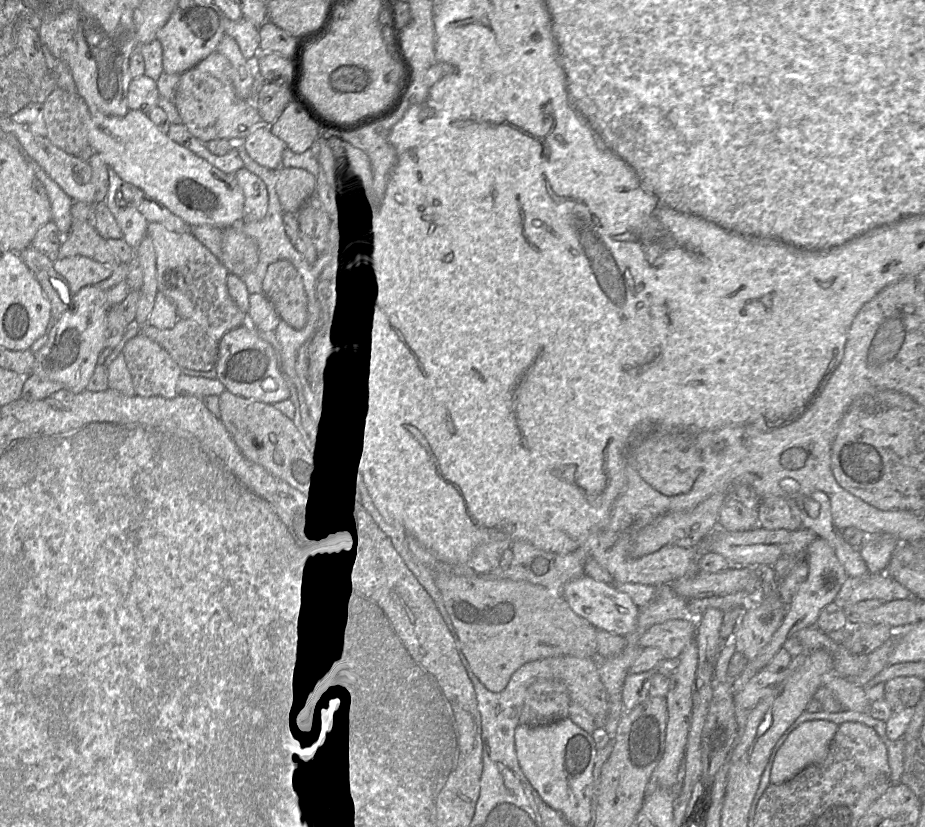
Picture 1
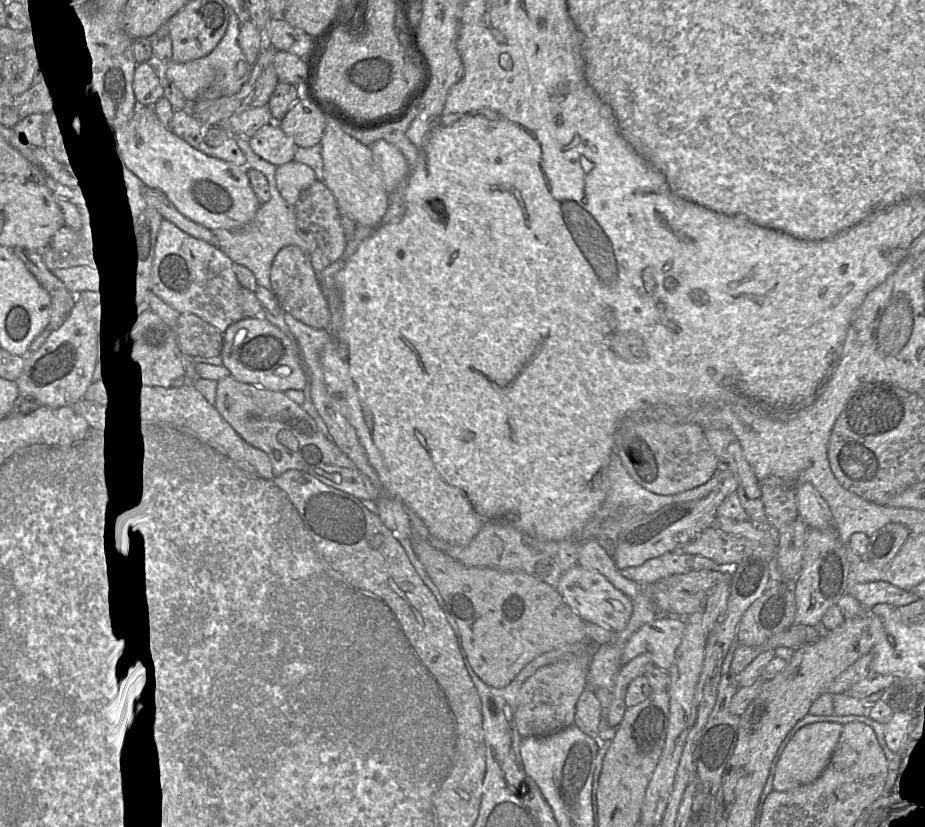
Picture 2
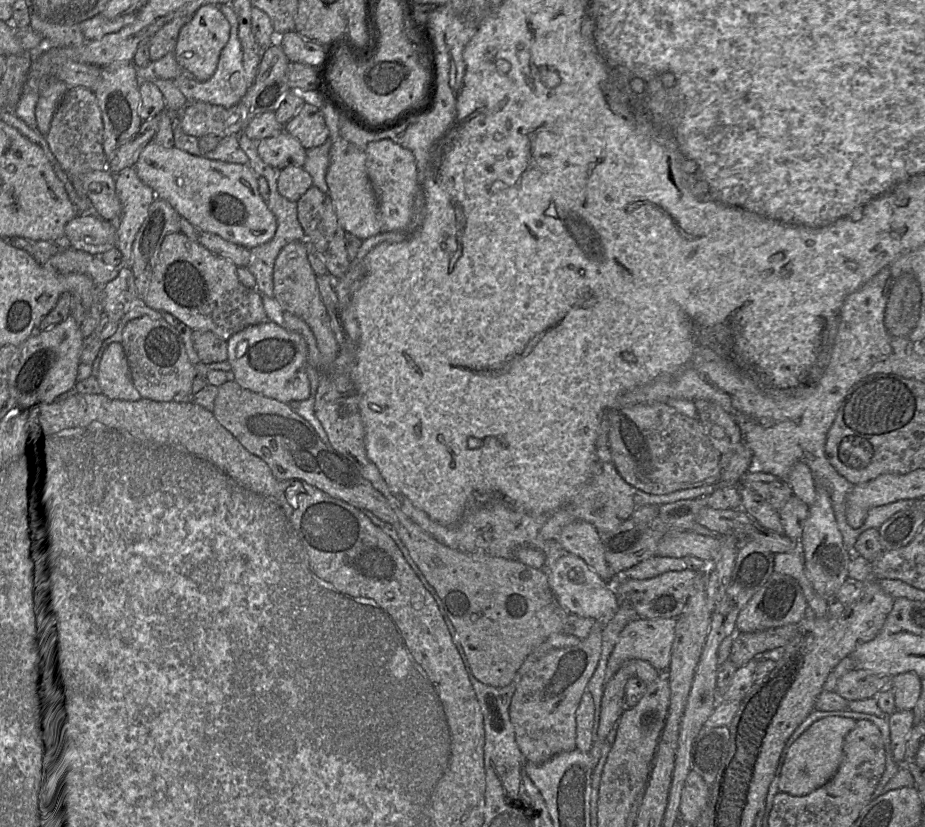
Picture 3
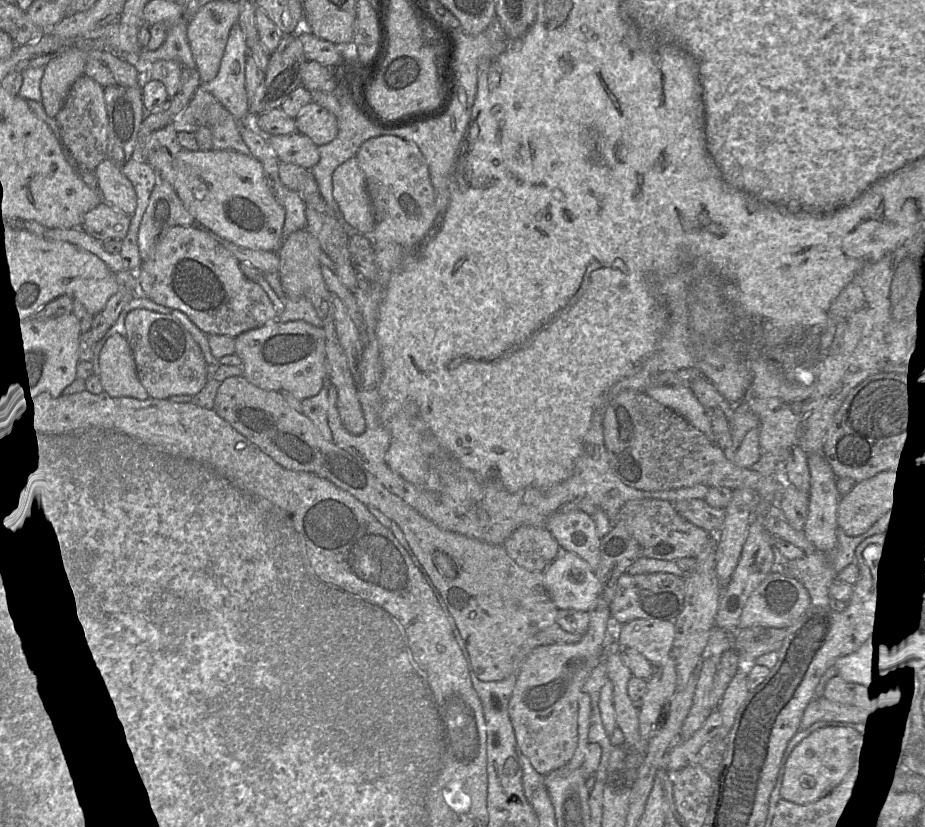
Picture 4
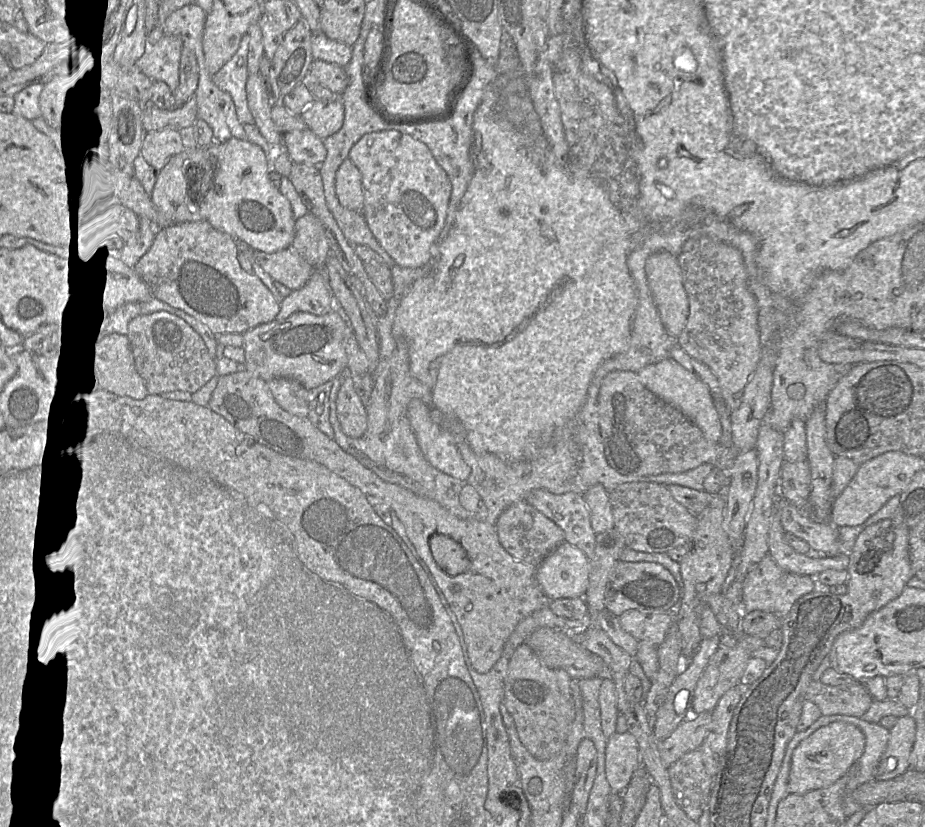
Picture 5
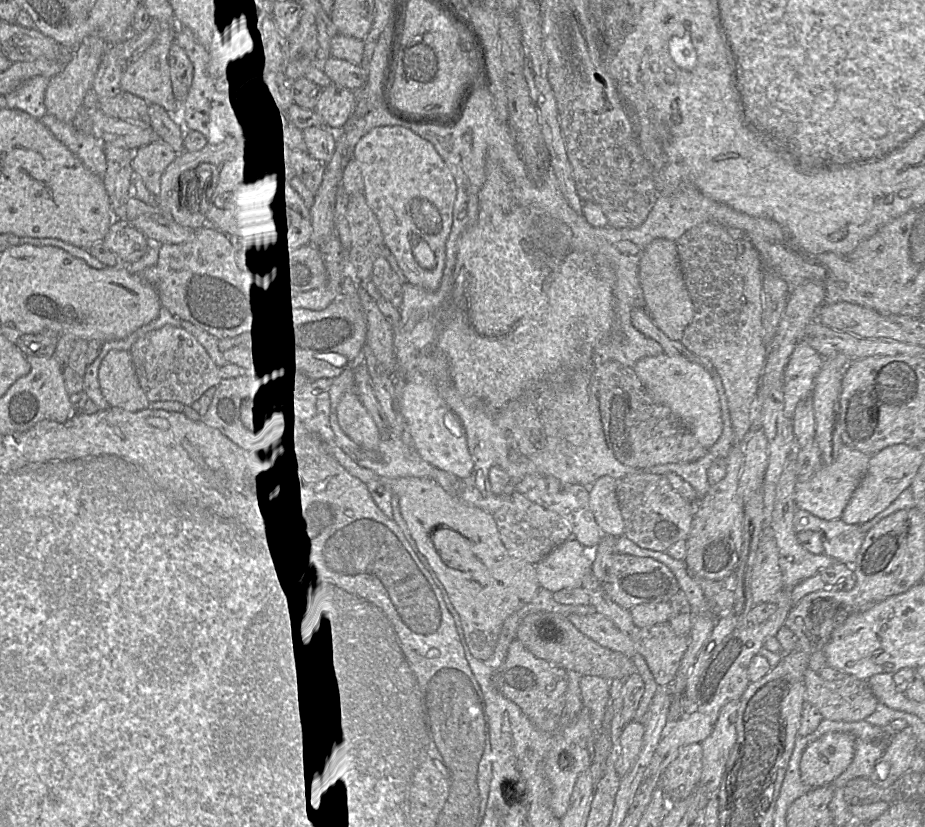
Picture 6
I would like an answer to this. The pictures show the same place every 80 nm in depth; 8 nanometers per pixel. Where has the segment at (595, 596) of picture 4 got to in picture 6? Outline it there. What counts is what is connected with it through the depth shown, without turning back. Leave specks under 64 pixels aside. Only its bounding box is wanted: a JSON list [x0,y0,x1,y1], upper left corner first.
[535,538,595,593]

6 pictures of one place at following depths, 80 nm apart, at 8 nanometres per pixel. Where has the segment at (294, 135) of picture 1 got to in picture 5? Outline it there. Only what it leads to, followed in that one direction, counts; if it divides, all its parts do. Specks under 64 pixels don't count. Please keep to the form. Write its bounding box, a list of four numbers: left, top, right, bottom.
[301,96,344,140]

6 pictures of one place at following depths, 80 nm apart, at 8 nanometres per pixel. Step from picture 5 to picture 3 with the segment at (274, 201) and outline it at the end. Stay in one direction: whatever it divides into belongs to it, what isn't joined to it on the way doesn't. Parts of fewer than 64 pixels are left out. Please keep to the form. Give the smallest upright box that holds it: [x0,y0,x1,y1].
[133,140,276,249]

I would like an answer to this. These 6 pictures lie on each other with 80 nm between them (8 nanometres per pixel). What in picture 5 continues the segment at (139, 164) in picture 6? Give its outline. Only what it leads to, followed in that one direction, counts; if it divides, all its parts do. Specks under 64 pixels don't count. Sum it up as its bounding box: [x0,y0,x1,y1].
[139,129,184,174]

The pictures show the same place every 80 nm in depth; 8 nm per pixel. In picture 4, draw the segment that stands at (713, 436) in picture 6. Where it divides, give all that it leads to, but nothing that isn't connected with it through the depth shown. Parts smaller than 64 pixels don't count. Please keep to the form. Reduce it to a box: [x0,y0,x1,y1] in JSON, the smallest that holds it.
[645,386,713,441]

